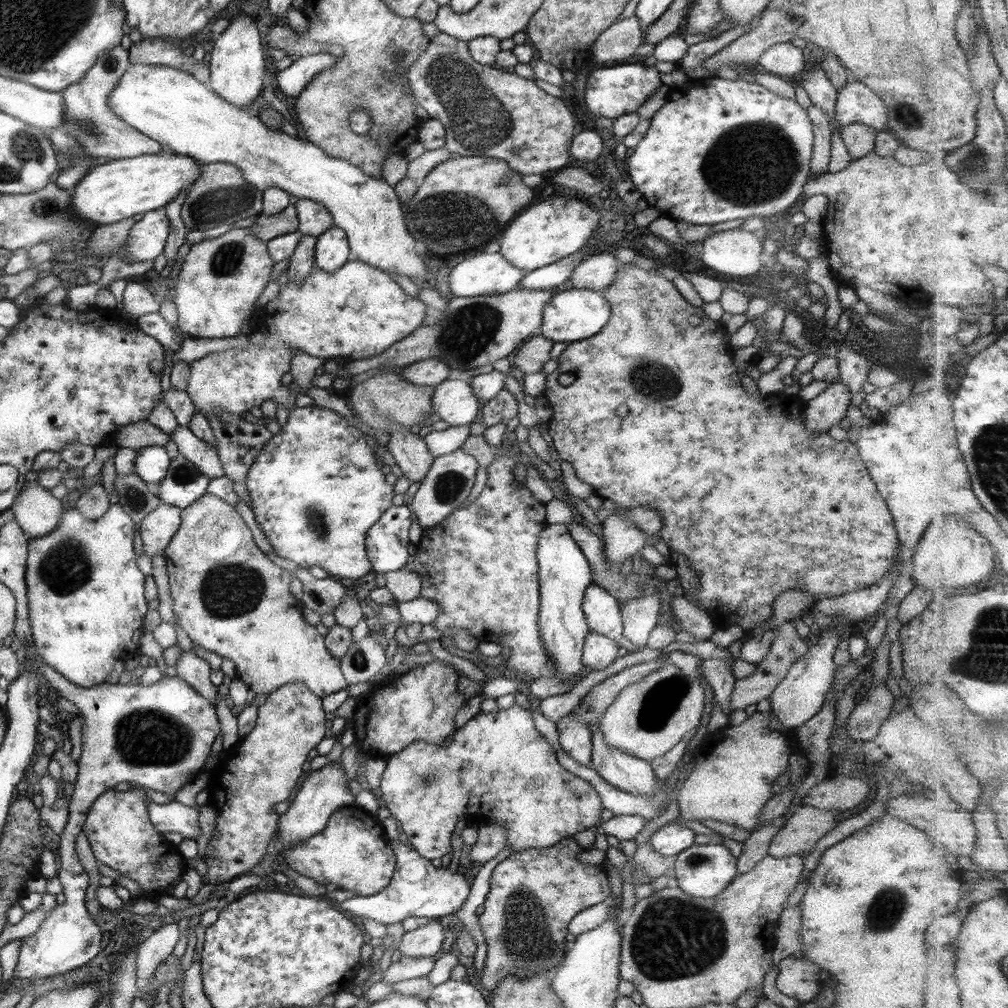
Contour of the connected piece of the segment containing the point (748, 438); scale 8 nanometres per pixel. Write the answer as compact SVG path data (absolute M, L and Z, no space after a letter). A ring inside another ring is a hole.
M637 263L625 264L621 269L619 266L615 279L602 293L611 307L604 328L590 338L568 343L566 350L558 358L558 367L546 375L543 395L552 409L548 429L553 438L553 448L560 460L569 462L574 467L575 475L589 484L597 496L612 500L625 509L650 505L662 514L663 527L659 535L670 548L670 553L674 550L692 560L692 566L698 572L700 580L700 603L716 629L726 630L730 626L740 626L748 632L755 627L764 626L774 616L772 602L776 600L776 596L790 588L802 588L802 592L806 590L820 601L866 589L872 584L878 584L892 572L894 564L898 562L896 556L900 546L896 528L892 524L893 518L861 459L858 447L848 437L836 440L827 432L808 432L805 425L806 401L799 399L795 391L783 394L760 393L759 397L750 395L740 382L740 371L734 365L733 349L726 343L721 321L708 318L703 307L690 305L677 291L673 281L666 279L659 269L645 270ZM562 374L572 374L574 382L568 386L560 384L558 376Z

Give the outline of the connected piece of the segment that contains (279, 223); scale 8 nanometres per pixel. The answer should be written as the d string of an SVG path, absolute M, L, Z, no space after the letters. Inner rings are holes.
M293 203L290 207L274 216L260 214L256 218L256 223L249 229L254 233L254 236L267 242L267 240L272 240L276 236L296 232L298 227L298 216Z

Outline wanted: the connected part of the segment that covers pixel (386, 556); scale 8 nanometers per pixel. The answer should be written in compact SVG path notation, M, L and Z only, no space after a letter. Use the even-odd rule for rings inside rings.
M390 506L370 527L365 549L373 571L388 573L401 570L408 562L408 529L414 520L408 506Z

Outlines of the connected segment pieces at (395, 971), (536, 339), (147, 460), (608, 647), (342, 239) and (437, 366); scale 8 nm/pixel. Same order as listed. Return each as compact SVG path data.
M402 955L400 960L393 962L385 970L384 981L386 984L394 984L403 980L412 980L428 976L435 965L433 956L411 957Z
M541 334L525 340L518 348L514 364L525 374L542 370L544 364L550 360L552 340L548 340Z
M152 445L137 450L134 471L144 483L159 484L168 472L171 456L163 446Z
M590 631L584 638L582 664L592 670L602 670L618 658L618 649L614 641Z
M336 226L318 236L315 244L315 266L324 272L336 272L349 261L350 247L345 232Z
M427 359L403 367L399 375L416 386L436 387L454 374L449 370L448 364L438 359Z

